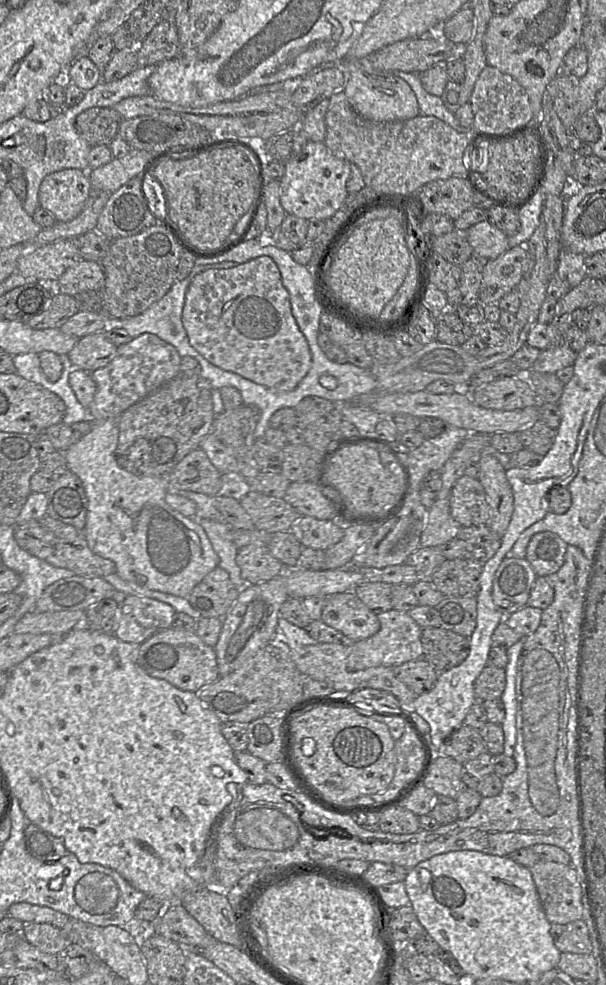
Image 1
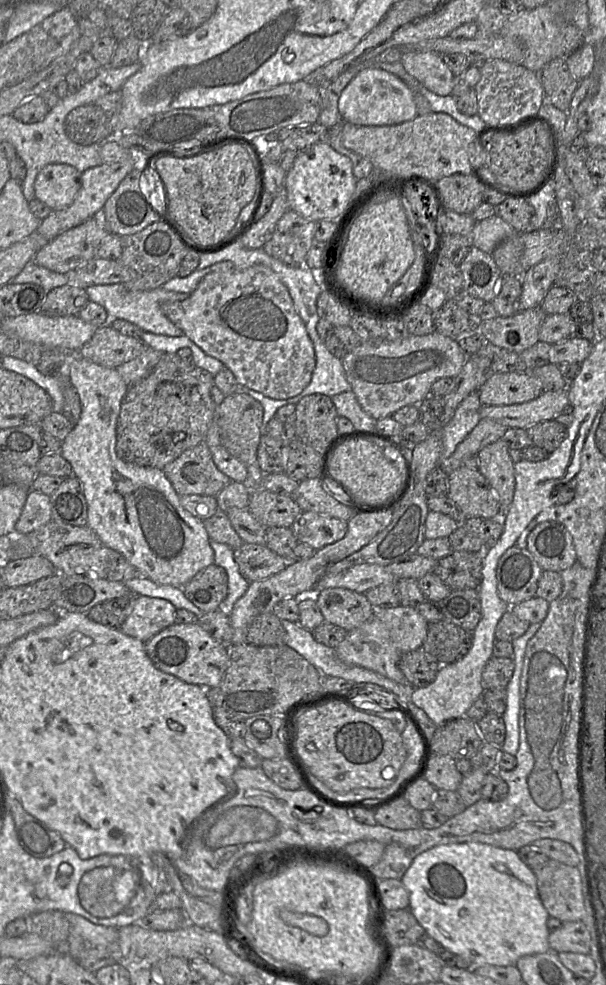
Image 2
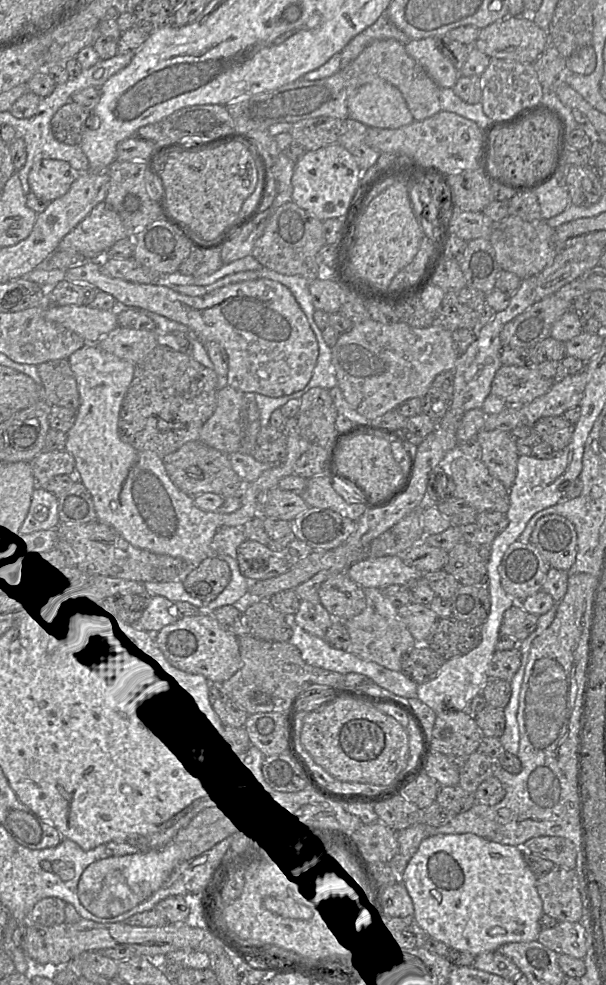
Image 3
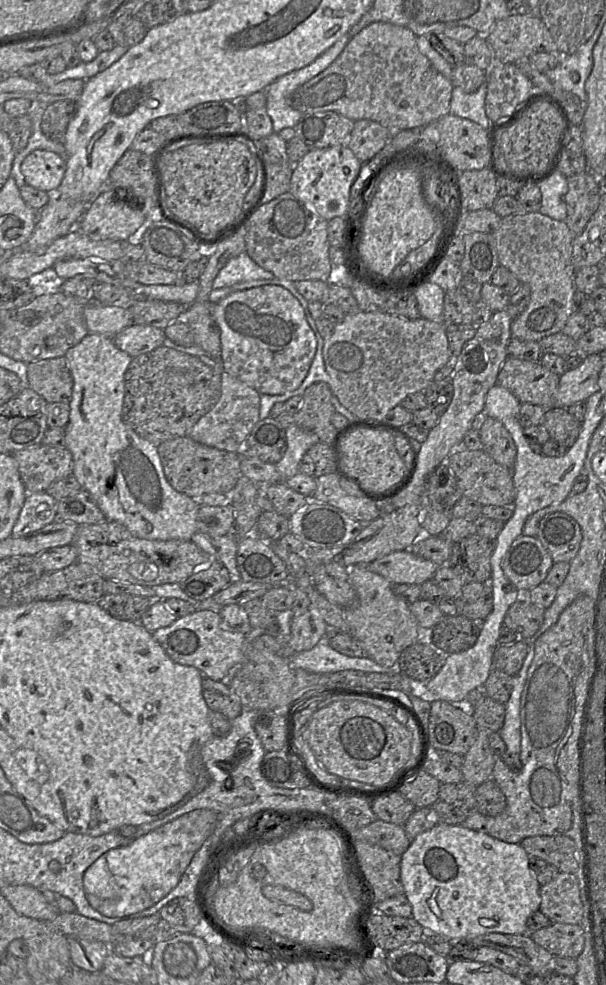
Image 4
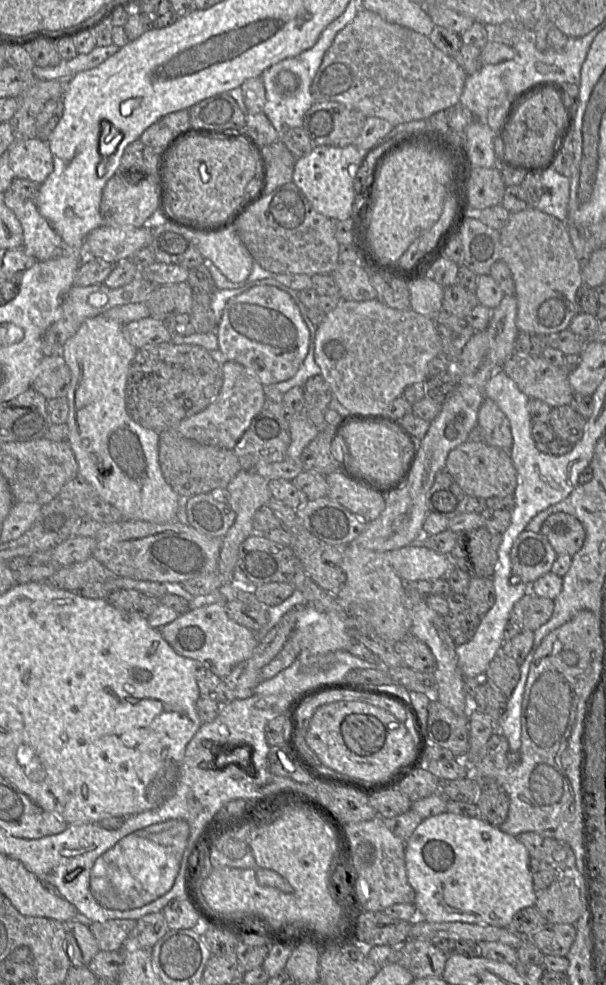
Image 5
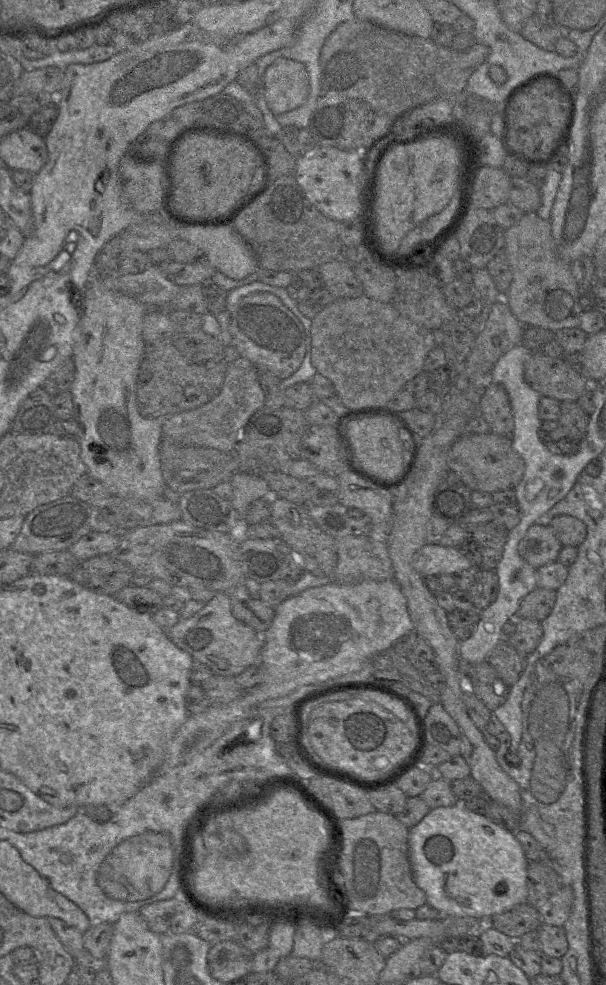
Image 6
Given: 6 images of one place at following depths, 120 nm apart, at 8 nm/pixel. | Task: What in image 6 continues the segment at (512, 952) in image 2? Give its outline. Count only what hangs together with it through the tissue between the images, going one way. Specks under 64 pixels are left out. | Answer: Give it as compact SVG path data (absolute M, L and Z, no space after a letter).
M461 803L431 809L408 834L408 855L416 885L426 895L426 903L443 916L490 919L492 916L527 903L529 861L513 831L508 831L485 815L474 813Z

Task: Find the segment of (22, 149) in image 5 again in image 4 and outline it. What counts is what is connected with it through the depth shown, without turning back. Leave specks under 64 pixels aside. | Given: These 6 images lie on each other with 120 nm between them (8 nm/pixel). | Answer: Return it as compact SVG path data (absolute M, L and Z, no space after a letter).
M41 149L29 153L21 164L21 172L26 185L49 194L57 190L65 171L65 157Z

